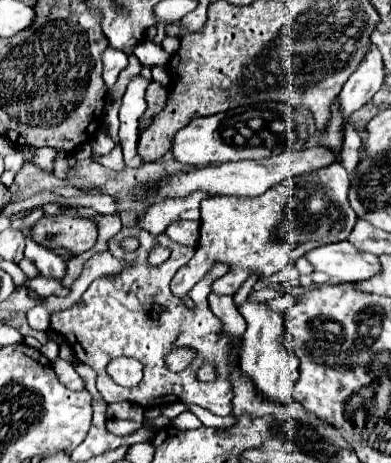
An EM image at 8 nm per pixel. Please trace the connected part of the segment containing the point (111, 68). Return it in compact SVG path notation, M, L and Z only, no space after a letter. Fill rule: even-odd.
M106 48L102 54L104 64L104 82L116 82L118 74L128 66L128 56L114 48Z

